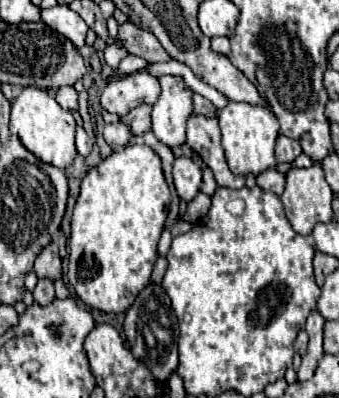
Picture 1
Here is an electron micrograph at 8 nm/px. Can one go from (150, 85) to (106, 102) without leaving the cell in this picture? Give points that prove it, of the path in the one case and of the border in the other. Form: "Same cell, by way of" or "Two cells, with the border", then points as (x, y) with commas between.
Same cell, by way of (139, 92)

